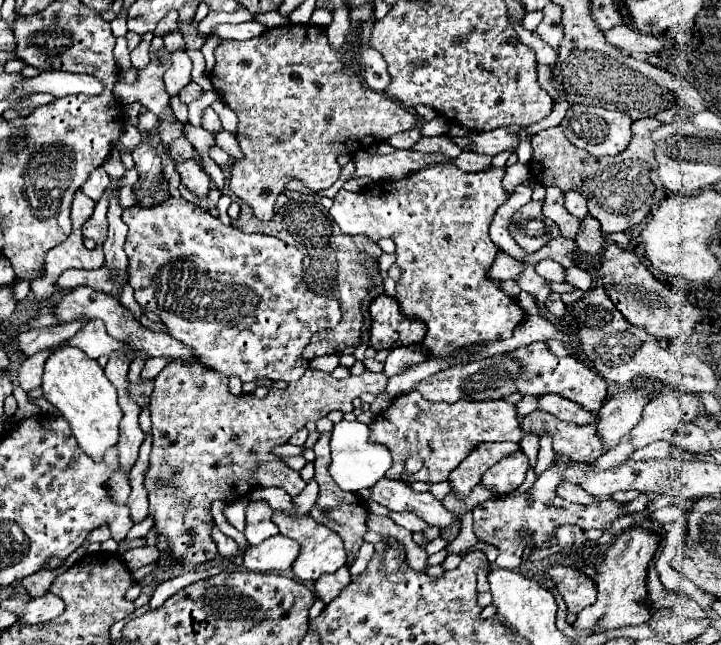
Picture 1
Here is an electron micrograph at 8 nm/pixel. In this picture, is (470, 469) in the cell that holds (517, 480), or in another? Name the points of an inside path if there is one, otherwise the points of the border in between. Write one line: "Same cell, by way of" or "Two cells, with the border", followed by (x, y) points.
Two cells, with the border (480, 484), (483, 474), (491, 466), (494, 466), (497, 462), (511, 454), (522, 451)

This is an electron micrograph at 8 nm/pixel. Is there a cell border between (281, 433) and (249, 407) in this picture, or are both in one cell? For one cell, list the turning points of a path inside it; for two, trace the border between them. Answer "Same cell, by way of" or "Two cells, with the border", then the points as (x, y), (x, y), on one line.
Same cell, by way of (278, 433)

